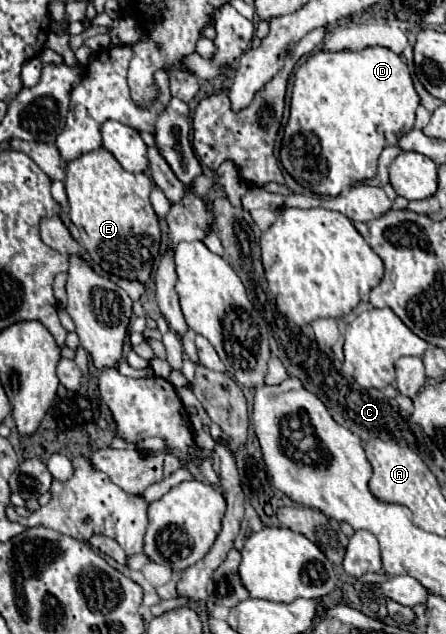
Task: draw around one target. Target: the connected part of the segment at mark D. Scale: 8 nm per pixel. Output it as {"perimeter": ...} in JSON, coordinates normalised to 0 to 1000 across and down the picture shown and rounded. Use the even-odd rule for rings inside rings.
{"perimeter":[[[827,73],[814,79],[706,82],[661,114],[652,145],[652,183],[639,199],[630,256],[657,281],[706,306],[756,309],[800,284],[845,274],[845,249],[863,230],[890,227],[895,215],[930,199],[930,174],[939,148],[926,136],[926,120],[913,98],[872,76]]]}

